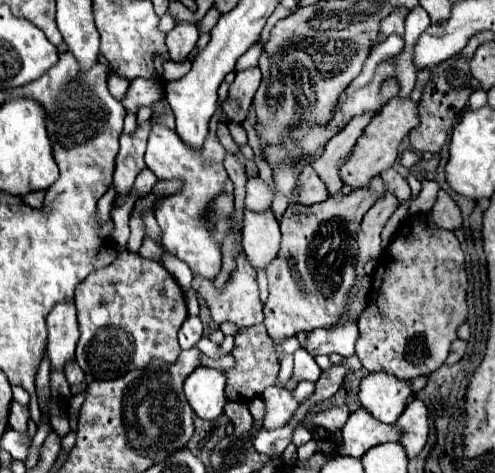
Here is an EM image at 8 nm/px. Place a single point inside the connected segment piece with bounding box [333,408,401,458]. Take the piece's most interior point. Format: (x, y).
(360, 433)

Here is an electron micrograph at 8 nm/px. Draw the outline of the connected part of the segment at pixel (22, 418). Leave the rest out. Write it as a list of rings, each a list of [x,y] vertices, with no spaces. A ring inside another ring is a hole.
[[[19,402],[11,404],[11,428],[17,432],[27,432],[29,422],[29,408],[21,406]]]

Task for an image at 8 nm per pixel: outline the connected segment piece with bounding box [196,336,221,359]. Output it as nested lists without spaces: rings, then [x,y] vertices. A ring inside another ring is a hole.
[[[203,336],[196,346],[199,348],[199,350],[207,355],[208,357],[212,359],[218,359],[221,357],[220,352],[219,352],[219,345],[211,342],[209,338]]]

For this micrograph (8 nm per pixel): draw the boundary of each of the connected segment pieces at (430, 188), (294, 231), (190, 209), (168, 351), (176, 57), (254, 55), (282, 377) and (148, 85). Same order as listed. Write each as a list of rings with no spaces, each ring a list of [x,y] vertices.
[[[421,180],[421,192],[419,192],[417,198],[411,200],[407,212],[409,214],[427,214],[433,208],[433,204],[435,204],[437,192],[439,192],[439,184],[437,182]]]
[[[379,176],[373,178],[369,188],[337,194],[335,198],[329,196],[325,202],[313,206],[293,204],[283,212],[281,250],[267,266],[269,298],[263,304],[265,326],[273,342],[279,344],[297,332],[323,328],[339,318],[355,278],[357,230],[365,212],[375,204],[369,190],[385,192]]]
[[[153,126],[151,134],[149,134],[149,142],[147,142],[145,164],[159,180],[179,178],[185,182],[181,192],[167,196],[159,202],[155,216],[157,216],[161,230],[163,230],[165,248],[171,254],[175,254],[177,258],[181,258],[187,266],[191,266],[193,274],[199,274],[199,276],[213,280],[221,270],[223,256],[221,256],[219,246],[213,242],[213,238],[209,234],[205,210],[213,202],[213,198],[223,192],[223,182],[229,178],[223,164],[203,162],[201,150],[193,150],[193,148],[185,146],[177,138],[175,130],[169,130],[165,126]]]
[[[127,250],[119,252],[113,264],[95,270],[81,284],[77,284],[75,306],[77,306],[77,318],[81,330],[75,360],[83,368],[83,372],[91,374],[95,380],[119,378],[129,370],[145,368],[153,358],[175,362],[181,352],[177,342],[177,332],[183,320],[187,318],[183,290],[177,286],[175,278],[155,260],[145,260],[139,254],[131,254]]]
[[[179,22],[179,24],[175,24],[175,28],[167,34],[165,44],[169,46],[169,58],[171,58],[173,62],[185,62],[185,60],[187,60],[187,54],[195,48],[195,44],[201,44],[198,45],[200,52],[205,48],[209,40],[209,34],[200,34],[199,38],[197,26],[187,24],[187,22]]]
[[[257,40],[235,64],[235,72],[241,72],[241,70],[247,70],[251,66],[257,66],[257,60],[261,56],[261,40]]]
[[[286,355],[280,359],[280,370],[276,380],[276,386],[285,386],[293,372],[293,355]]]
[[[135,78],[135,80],[131,80],[129,92],[127,92],[123,104],[135,112],[139,106],[149,106],[149,104],[157,102],[161,96],[163,96],[161,82],[147,80],[147,78]]]

